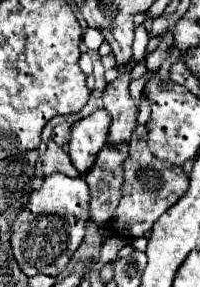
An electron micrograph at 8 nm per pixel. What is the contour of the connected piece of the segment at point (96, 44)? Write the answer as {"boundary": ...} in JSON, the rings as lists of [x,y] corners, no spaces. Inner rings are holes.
{"boundary":[[[88,27],[83,36],[83,41],[89,49],[97,50],[105,39],[100,30]]]}

